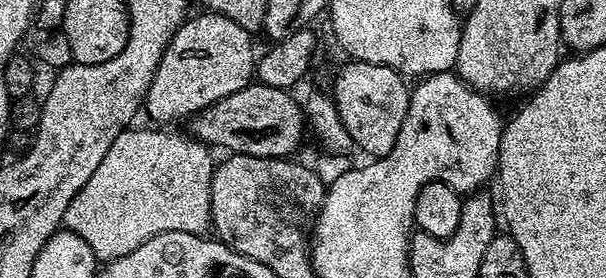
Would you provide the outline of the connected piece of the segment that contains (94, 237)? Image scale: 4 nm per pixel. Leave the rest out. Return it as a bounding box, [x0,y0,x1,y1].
[63,126,214,261]

